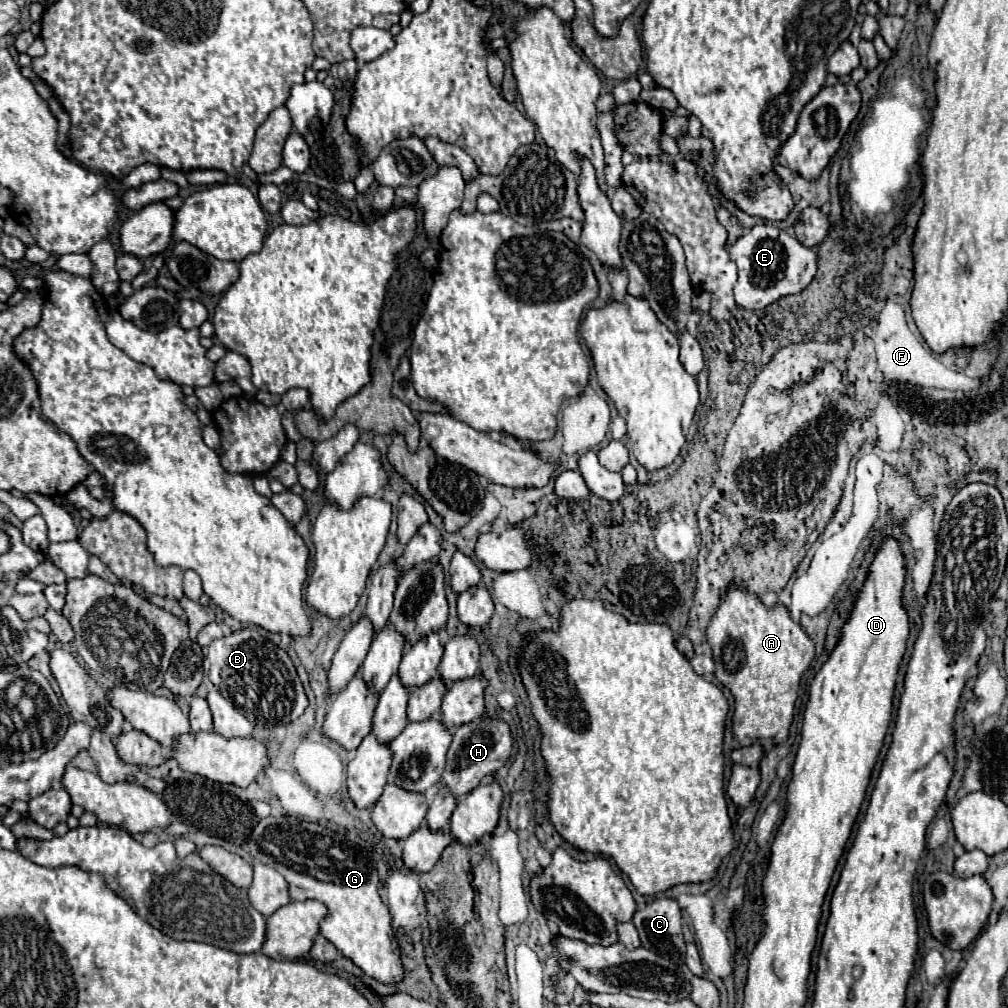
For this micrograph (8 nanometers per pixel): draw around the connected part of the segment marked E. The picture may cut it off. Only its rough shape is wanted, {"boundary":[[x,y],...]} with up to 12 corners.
{"boundary":[[769,224],[731,248],[737,306],[759,310],[817,276],[817,250]]}

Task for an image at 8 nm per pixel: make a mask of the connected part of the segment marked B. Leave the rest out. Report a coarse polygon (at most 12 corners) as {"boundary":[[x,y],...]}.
{"boundary":[[253,628],[213,640],[221,696],[257,728],[309,704],[287,652]]}

